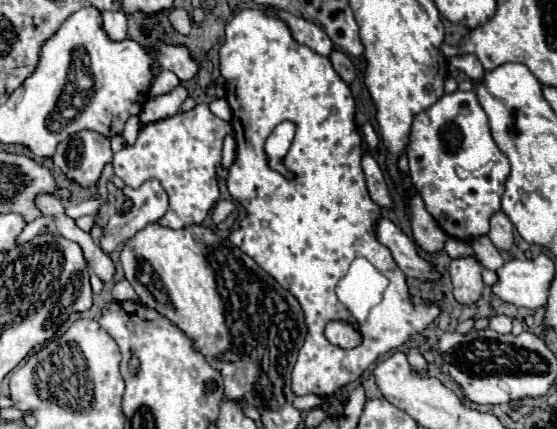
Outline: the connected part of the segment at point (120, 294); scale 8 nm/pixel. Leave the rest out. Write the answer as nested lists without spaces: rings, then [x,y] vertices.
[[[118,280],[118,282],[114,282],[112,288],[110,288],[110,292],[112,292],[112,296],[114,296],[118,302],[122,302],[122,300],[138,302],[138,300],[140,300],[140,296],[136,294],[136,290],[132,290],[132,286],[130,286],[128,280]]]

